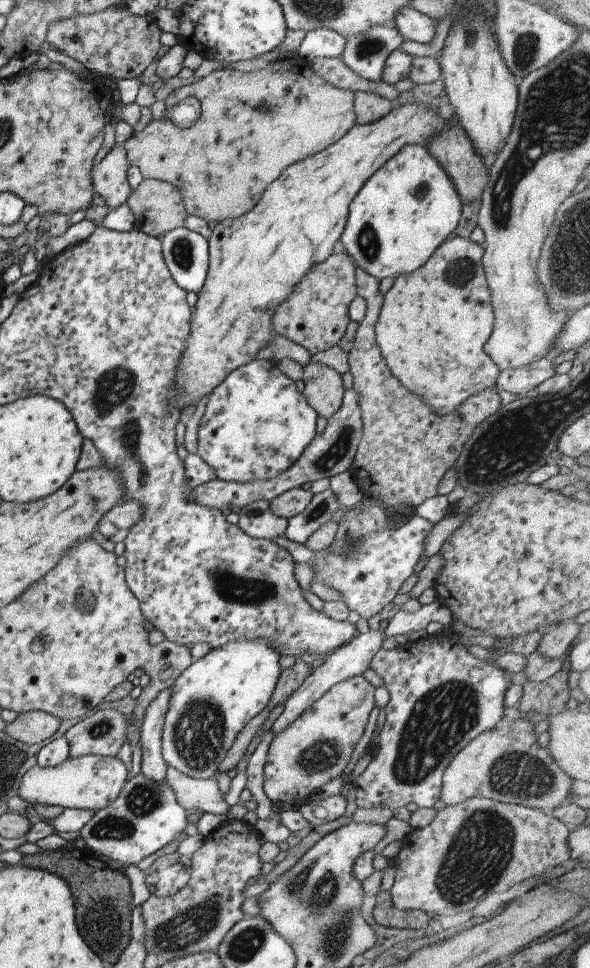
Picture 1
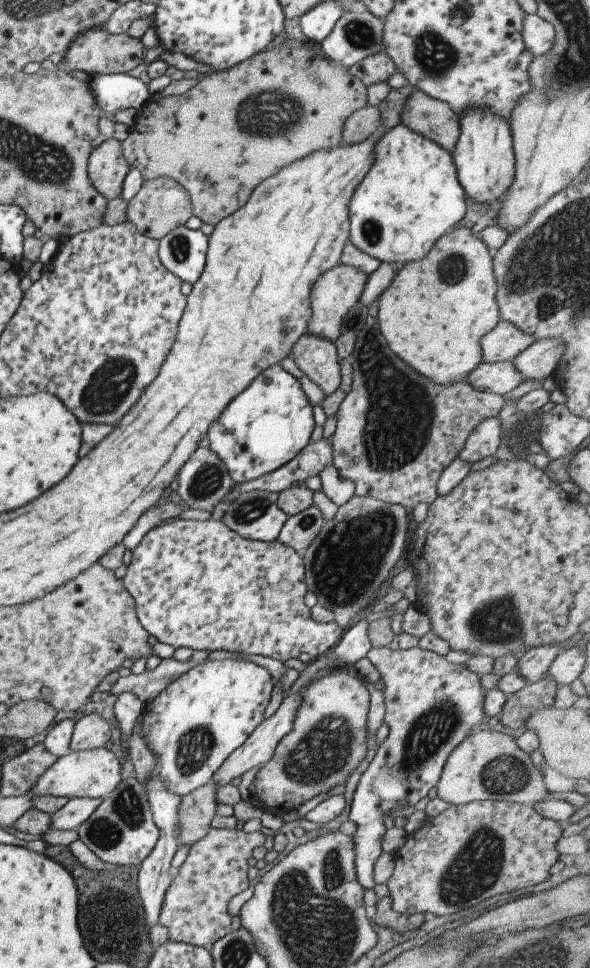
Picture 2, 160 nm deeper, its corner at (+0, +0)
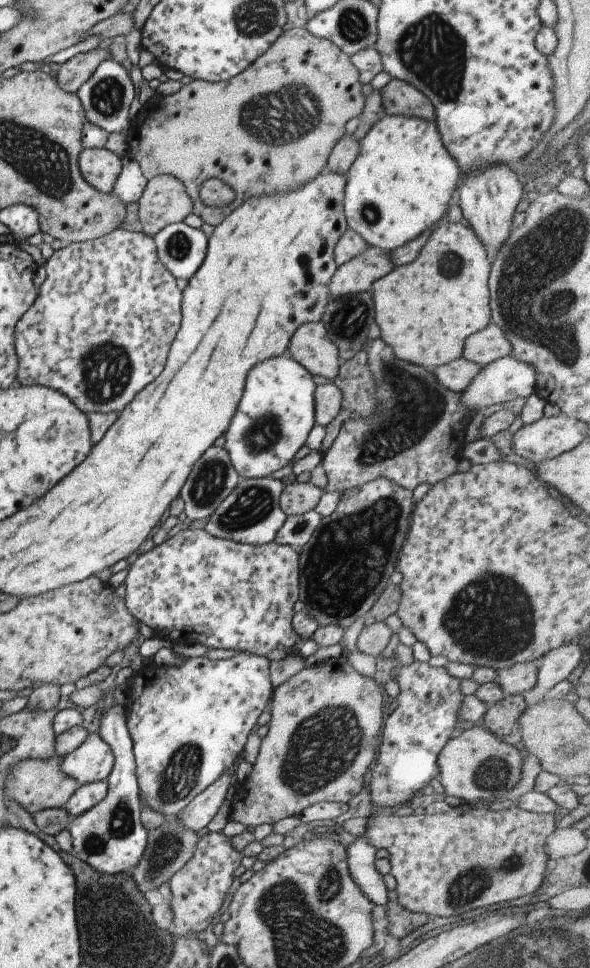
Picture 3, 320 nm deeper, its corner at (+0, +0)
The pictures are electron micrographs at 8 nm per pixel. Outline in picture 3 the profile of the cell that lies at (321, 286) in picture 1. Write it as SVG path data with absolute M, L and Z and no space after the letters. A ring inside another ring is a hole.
M367 246L359 256L337 267L327 284L329 300L370 291L375 278L385 276L393 269L389 254Z

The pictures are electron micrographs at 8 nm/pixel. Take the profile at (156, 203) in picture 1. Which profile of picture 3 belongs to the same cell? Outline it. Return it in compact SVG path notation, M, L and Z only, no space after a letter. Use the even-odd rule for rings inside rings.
M170 175L151 178L136 204L141 233L150 237L168 225L182 223L192 213L192 202L183 184Z

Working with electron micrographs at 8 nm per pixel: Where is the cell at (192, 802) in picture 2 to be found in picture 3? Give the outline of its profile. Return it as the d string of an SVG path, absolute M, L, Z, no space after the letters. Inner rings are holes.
M171 816L167 818L166 822L163 822L159 828L155 830L149 830L149 836L147 836L147 848L143 852L143 858L139 860L139 864L129 872L133 882L137 884L141 893L151 892L163 884L168 882L169 878L183 867L183 864L191 858L195 848L197 848L197 842L199 842L199 836L197 832L193 830L187 830L177 816Z

